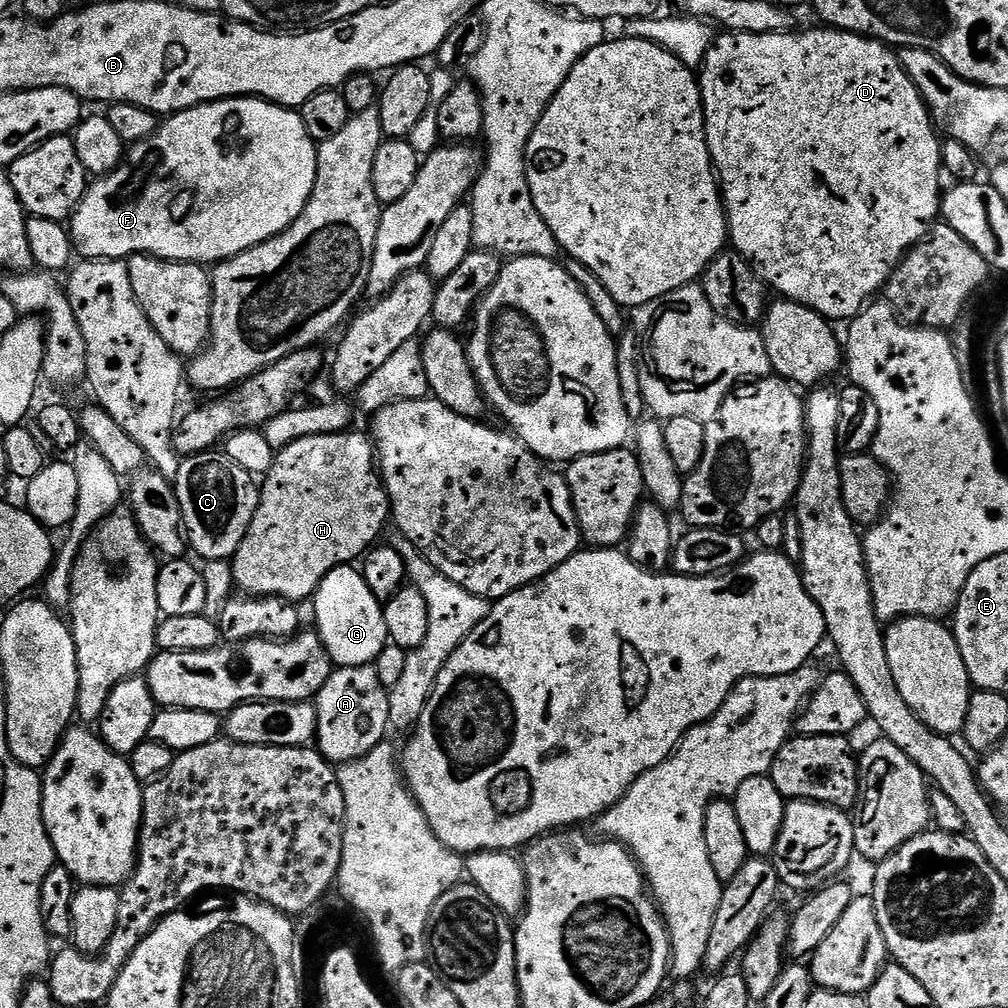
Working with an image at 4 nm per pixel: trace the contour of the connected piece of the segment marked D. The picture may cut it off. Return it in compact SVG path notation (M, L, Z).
M831 26L819 27L813 32L793 30L746 34L725 31L720 34L724 36L717 35L704 59L704 67L698 72L700 100L704 103L704 129L708 135L712 166L716 170L724 210L728 214L731 247L756 269L769 289L777 288L781 297L812 308L819 316L827 316L829 321L848 322L864 311L880 287L881 291L891 281L900 261L931 233L937 223L942 212L942 140L936 137L933 113L928 111L924 97L900 65L899 55L889 45L868 34L841 32Z

